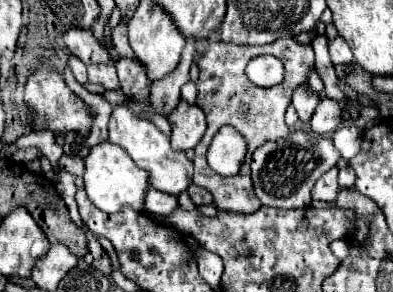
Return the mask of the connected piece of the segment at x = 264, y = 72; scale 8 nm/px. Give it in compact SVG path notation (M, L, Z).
M261 56L261 58L253 58L249 62L247 76L253 78L257 86L273 86L273 84L281 82L283 68L281 68L281 62L277 58Z

